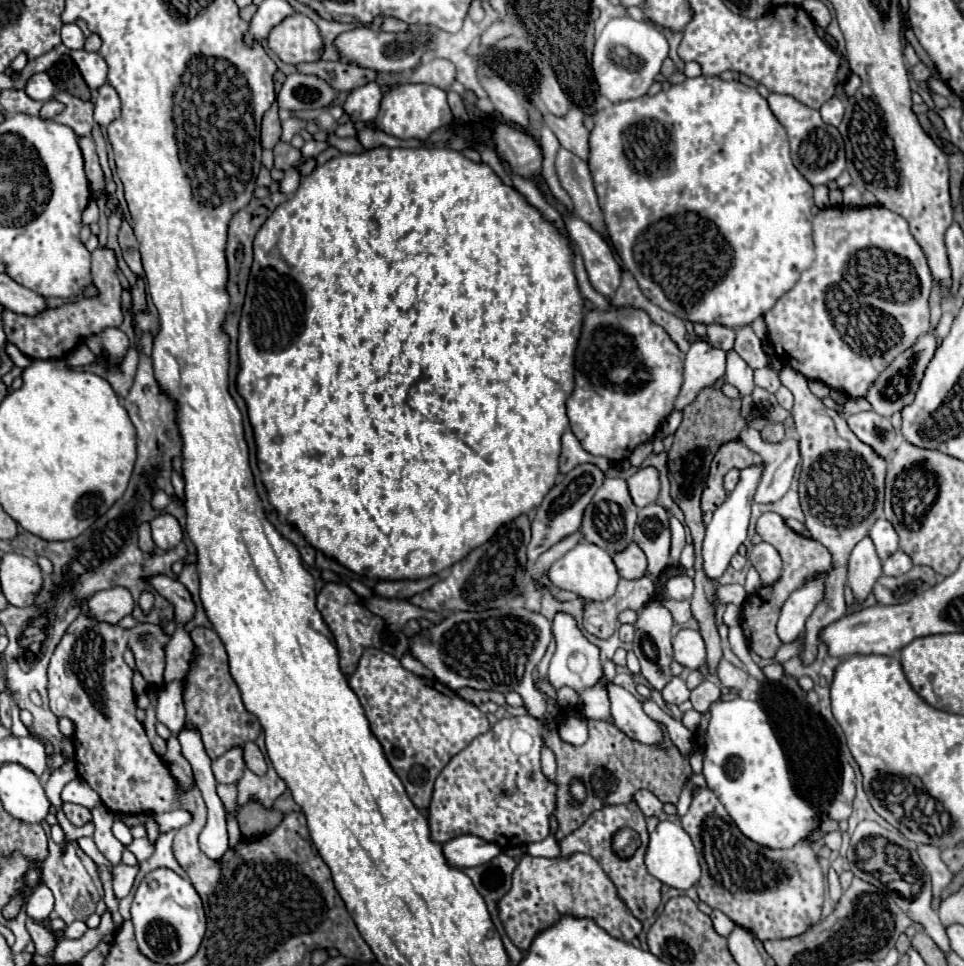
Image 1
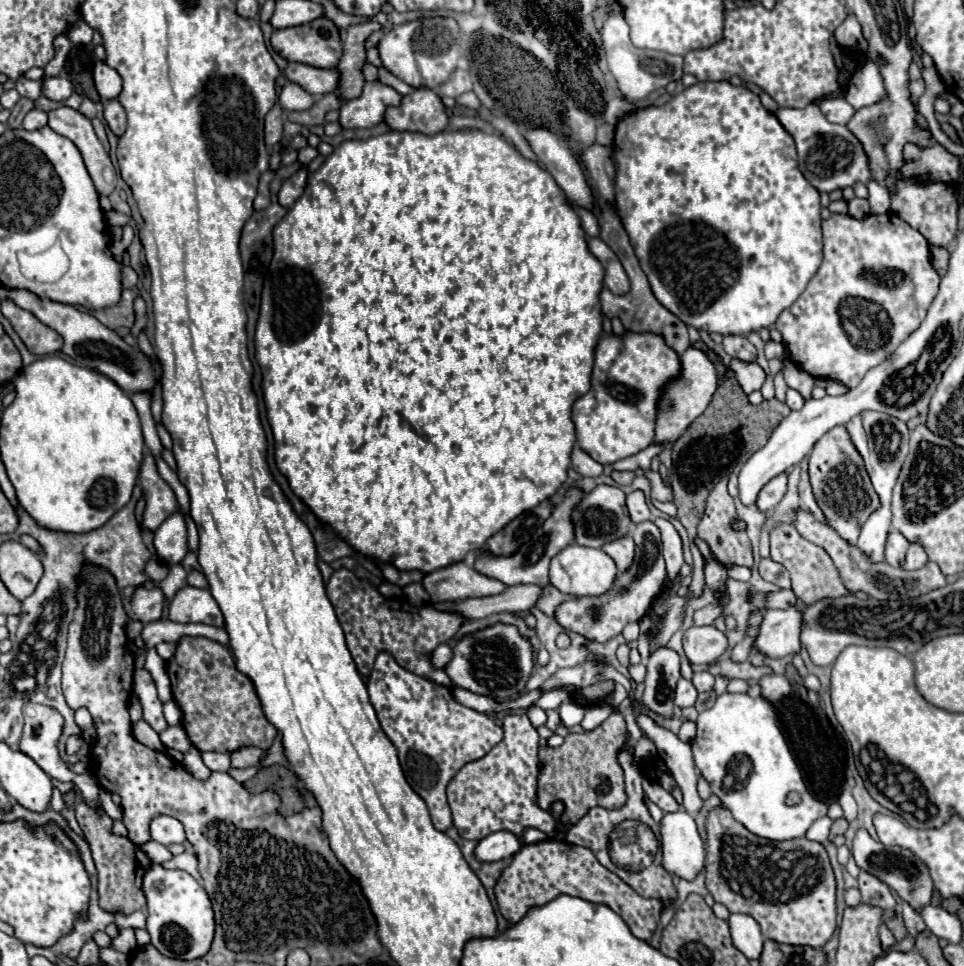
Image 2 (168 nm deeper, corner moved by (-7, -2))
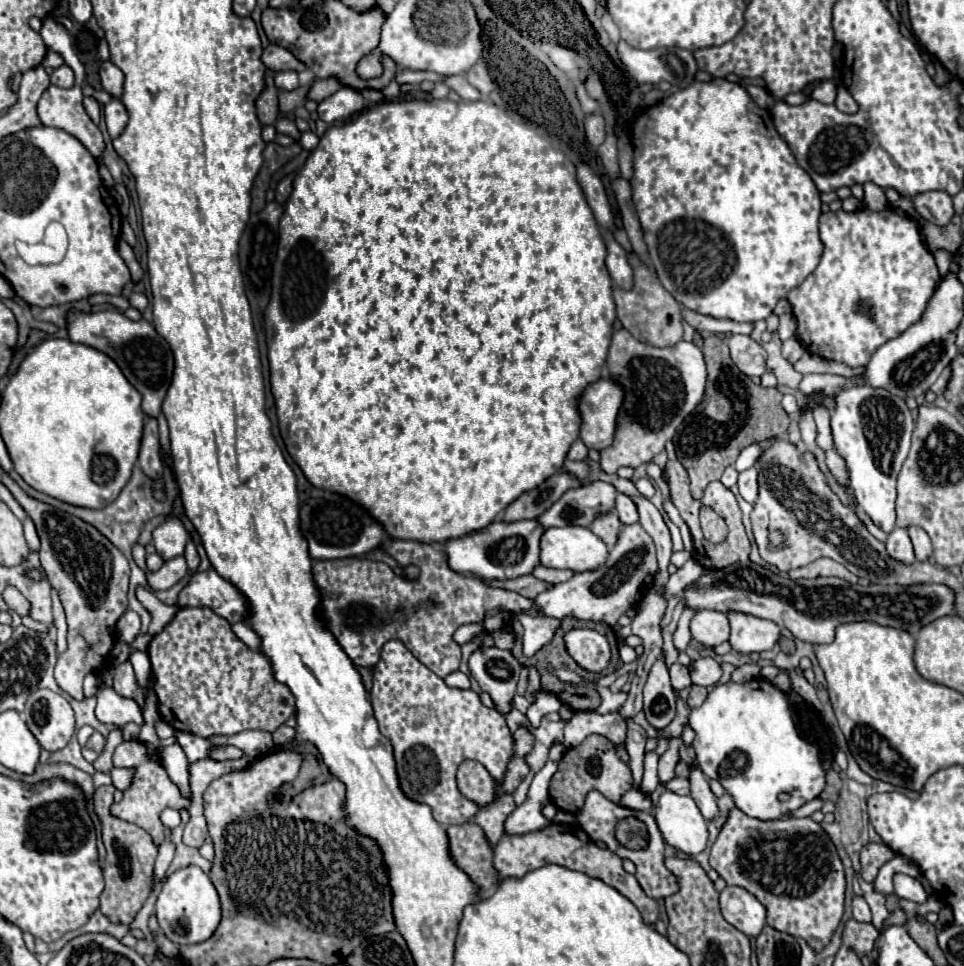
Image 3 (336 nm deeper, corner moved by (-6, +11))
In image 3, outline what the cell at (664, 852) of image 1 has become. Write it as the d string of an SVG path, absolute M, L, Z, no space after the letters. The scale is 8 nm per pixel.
M663 791L655 809L655 821L665 841L679 851L697 855L705 849L707 823L691 797Z

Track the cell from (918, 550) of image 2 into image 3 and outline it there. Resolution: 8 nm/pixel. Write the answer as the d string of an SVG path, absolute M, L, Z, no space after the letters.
M915 525L907 527L907 531L909 531L909 537L913 541L917 561L929 561L933 555L933 547L931 547L931 539L929 539L927 531L921 527L915 527Z

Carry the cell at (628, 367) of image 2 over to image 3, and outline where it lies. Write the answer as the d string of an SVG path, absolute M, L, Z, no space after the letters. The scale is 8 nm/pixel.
M613 379L591 383L581 397L581 441L589 449L609 447L615 435L617 411L623 401L623 389Z

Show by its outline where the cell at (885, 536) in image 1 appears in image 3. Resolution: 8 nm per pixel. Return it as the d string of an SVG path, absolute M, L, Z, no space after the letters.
M893 529L889 533L887 553L889 553L889 557L893 557L895 561L899 561L903 565L915 563L915 553L913 553L913 545L907 535L907 529Z

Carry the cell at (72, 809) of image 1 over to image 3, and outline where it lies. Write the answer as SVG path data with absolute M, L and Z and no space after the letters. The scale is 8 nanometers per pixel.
M97 787L95 791L95 811L103 823L103 843L107 847L107 859L103 867L105 891L101 895L101 913L111 923L131 925L137 911L143 907L145 899L153 889L153 867L157 857L157 847L153 845L147 831L141 827L121 821L109 813L109 807L114 803L115 787Z

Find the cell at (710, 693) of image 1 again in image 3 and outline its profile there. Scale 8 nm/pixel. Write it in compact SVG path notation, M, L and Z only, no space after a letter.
M693 685L687 703L689 703L689 707L699 707L705 701L705 697L707 697L707 689L699 687L699 685Z

